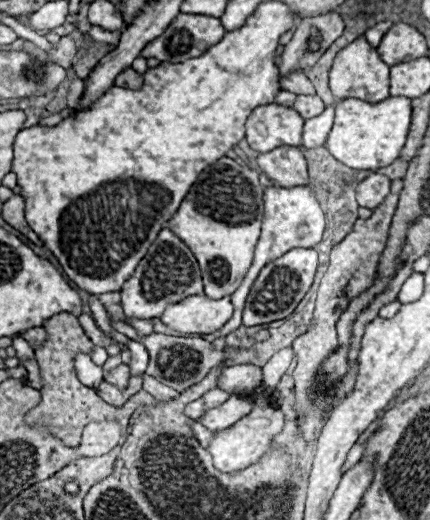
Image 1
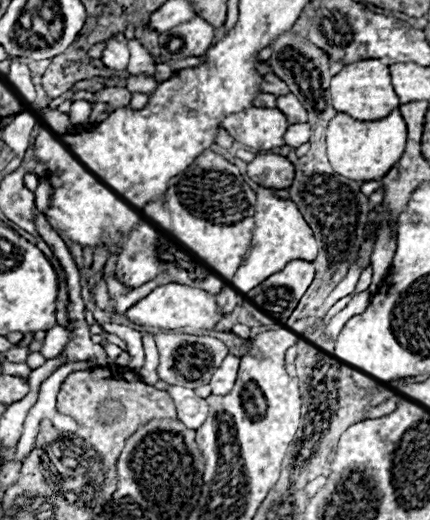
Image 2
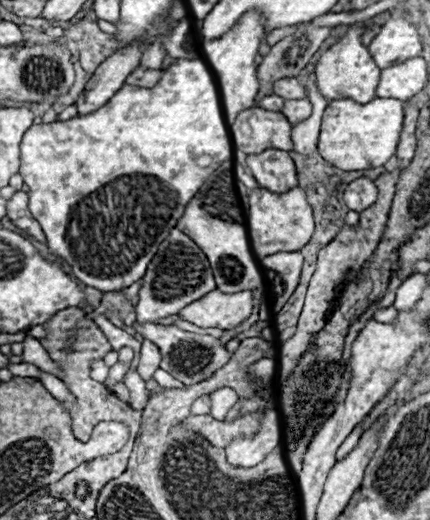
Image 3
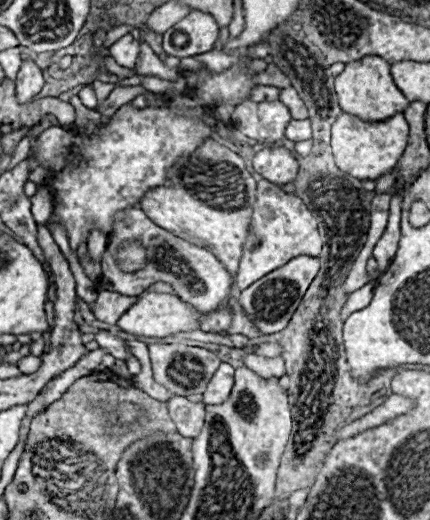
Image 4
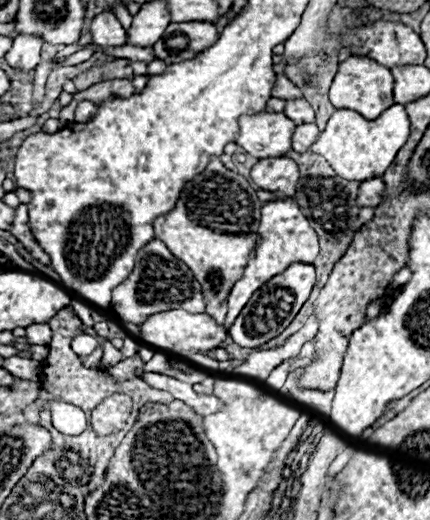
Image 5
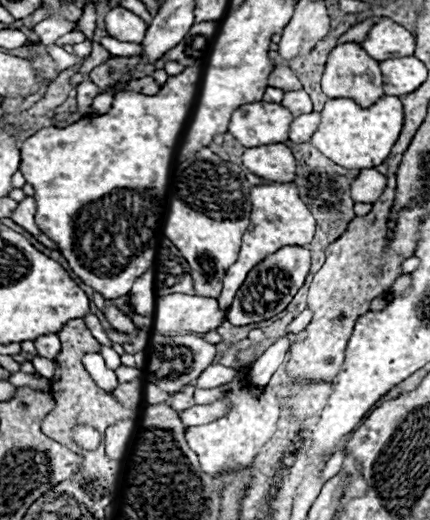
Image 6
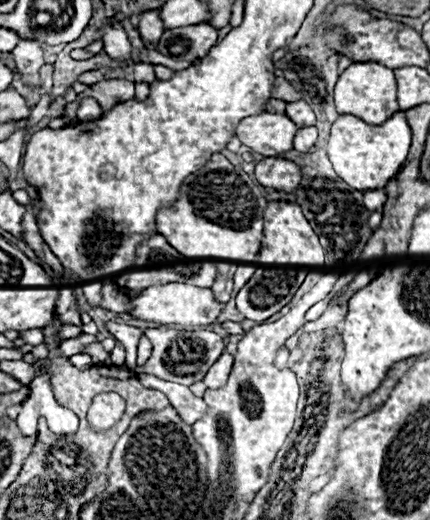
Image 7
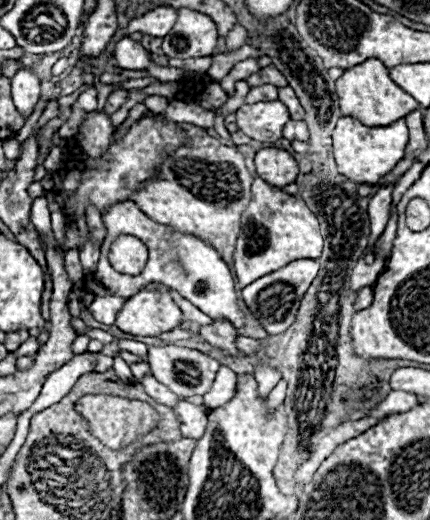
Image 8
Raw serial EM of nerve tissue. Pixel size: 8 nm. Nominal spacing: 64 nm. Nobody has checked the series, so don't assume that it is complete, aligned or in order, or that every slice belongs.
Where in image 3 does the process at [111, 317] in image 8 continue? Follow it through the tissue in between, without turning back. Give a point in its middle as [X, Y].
[156, 146]

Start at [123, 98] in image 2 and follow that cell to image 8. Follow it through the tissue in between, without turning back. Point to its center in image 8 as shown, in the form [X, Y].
[116, 100]

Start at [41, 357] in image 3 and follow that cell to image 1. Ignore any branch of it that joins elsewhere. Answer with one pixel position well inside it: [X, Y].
[24, 351]

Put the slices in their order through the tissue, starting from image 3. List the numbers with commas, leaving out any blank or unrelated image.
3, 1, 6, 5, 7, 2, 4, 8

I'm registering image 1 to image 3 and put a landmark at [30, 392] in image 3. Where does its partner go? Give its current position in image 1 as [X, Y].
[22, 394]

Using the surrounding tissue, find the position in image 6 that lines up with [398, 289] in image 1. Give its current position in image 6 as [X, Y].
[393, 288]

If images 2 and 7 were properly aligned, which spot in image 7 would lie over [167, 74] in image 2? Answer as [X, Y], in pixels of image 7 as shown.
[171, 75]

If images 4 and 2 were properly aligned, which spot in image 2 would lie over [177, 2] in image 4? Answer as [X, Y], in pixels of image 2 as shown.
[174, 6]

